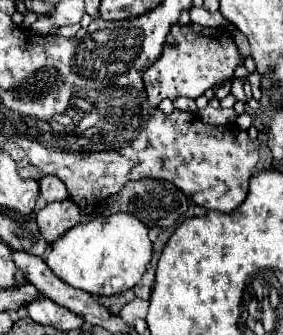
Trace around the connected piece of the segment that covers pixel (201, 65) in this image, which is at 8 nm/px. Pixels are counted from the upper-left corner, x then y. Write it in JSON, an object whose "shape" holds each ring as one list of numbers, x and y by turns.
{"shape":[[178,22,170,28,166,42,164,42,164,52,160,60,148,72,144,72,144,86,148,92,148,102,158,106,164,98,198,98,202,96,208,88,220,86,226,80,234,78,234,70,242,64,238,46,234,38,228,34,228,30,214,28,214,30,204,30,198,24,186,24,180,26]]}

